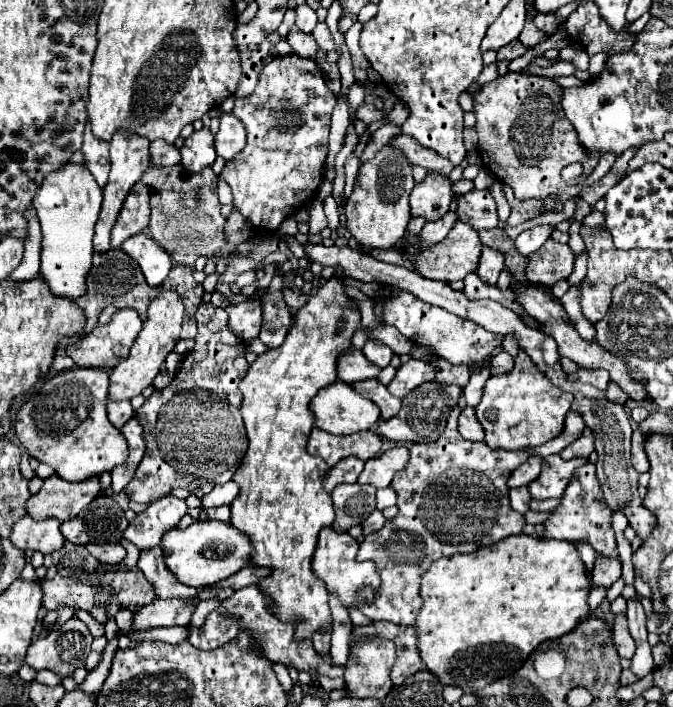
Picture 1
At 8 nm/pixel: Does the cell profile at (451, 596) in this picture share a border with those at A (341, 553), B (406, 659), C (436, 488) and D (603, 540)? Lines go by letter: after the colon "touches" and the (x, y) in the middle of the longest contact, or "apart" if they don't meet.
A: apart
B: touches (417, 646)
C: touches (453, 555)
D: touches (559, 539)

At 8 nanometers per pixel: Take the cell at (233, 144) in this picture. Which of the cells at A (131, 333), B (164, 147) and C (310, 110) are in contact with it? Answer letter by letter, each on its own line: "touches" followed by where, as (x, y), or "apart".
A: apart
B: apart
C: touches (245, 134)

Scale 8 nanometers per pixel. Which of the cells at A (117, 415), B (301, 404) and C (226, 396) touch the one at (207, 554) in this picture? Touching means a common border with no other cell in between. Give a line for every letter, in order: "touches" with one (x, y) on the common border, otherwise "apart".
A: apart
B: touches (246, 537)
C: apart

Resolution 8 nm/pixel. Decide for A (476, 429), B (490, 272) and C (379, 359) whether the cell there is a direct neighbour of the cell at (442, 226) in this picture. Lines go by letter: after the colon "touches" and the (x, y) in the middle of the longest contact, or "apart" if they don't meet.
A: apart
B: apart
C: apart

